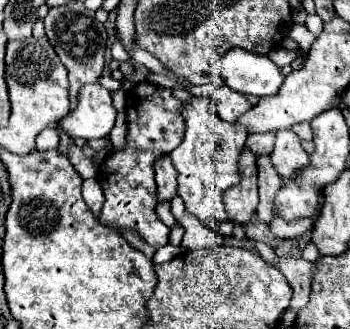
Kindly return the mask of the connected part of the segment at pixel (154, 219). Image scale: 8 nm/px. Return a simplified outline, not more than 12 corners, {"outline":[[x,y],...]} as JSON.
{"outline":[[138,83],[126,147],[98,169],[98,221],[168,245],[154,161],[184,137],[184,103]]}

